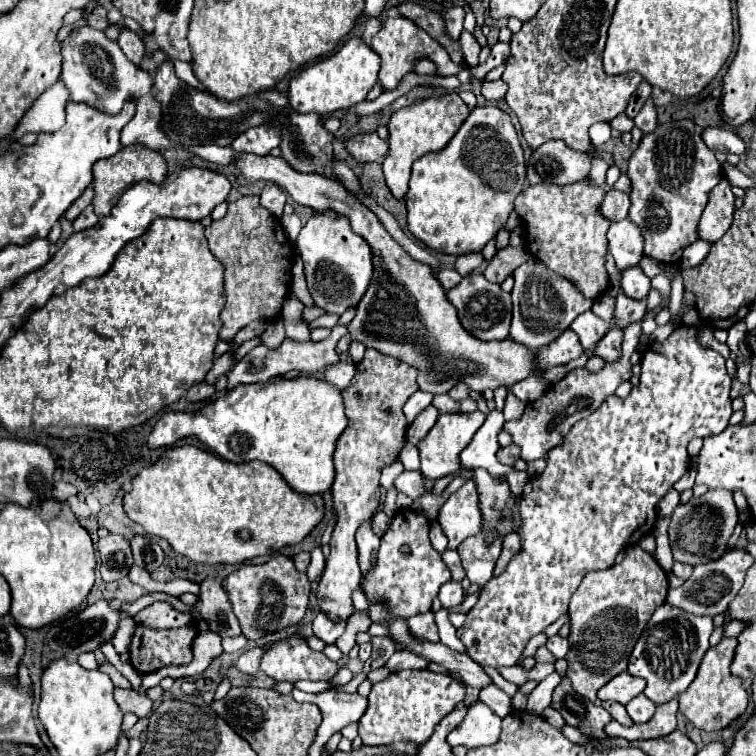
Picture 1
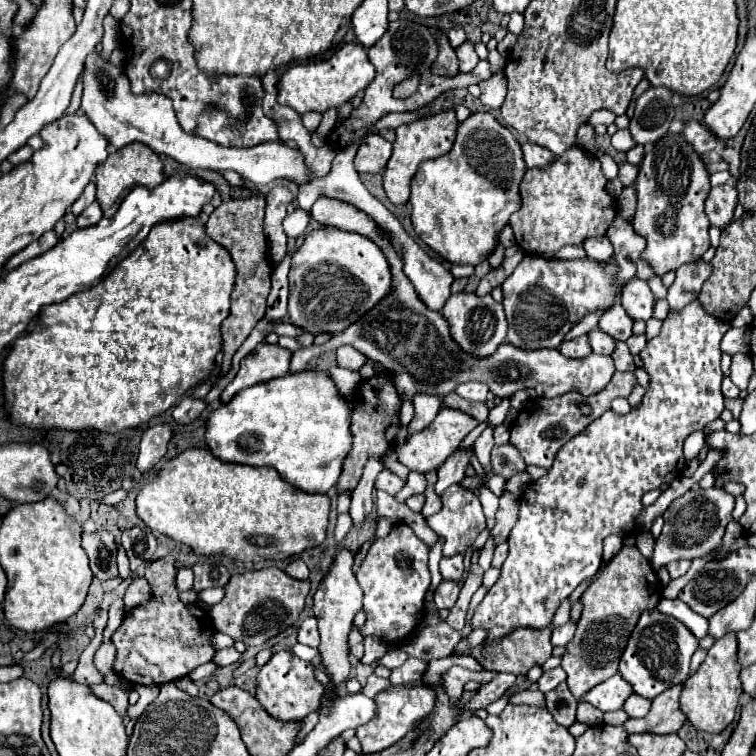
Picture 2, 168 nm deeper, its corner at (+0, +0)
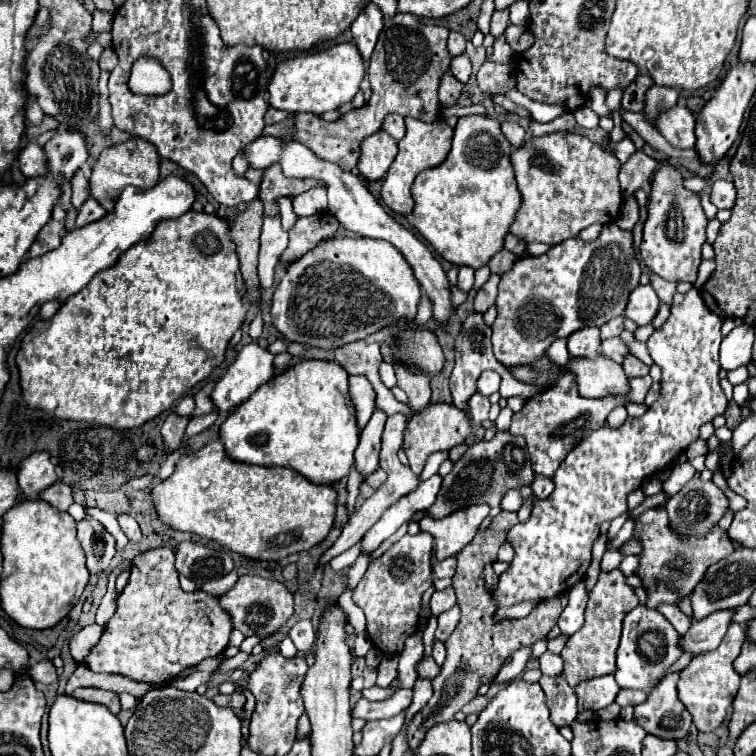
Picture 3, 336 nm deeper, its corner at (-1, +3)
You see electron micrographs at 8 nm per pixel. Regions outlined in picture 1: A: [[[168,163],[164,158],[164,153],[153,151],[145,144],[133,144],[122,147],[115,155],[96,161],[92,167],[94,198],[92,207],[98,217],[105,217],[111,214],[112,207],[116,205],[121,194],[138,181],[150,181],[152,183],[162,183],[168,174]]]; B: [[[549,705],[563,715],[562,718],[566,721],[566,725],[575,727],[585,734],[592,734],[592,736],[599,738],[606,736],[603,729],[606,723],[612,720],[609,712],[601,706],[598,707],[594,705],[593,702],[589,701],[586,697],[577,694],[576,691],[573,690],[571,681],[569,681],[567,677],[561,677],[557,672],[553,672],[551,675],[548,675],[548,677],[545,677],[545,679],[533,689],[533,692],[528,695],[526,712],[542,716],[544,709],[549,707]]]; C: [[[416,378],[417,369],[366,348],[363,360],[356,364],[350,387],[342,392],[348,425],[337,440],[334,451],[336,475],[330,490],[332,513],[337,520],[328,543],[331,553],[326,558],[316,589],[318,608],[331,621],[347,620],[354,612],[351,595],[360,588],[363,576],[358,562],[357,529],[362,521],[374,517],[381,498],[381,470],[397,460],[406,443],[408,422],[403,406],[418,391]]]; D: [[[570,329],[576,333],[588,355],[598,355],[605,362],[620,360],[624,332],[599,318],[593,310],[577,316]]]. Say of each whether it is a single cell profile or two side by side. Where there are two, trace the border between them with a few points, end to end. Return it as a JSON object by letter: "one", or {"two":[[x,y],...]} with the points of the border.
{"A":"one","B":{"two":[[562,677],[552,690],[550,705]]},"C":"one","D":{"two":[[612,326],[600,339],[592,353]]}}

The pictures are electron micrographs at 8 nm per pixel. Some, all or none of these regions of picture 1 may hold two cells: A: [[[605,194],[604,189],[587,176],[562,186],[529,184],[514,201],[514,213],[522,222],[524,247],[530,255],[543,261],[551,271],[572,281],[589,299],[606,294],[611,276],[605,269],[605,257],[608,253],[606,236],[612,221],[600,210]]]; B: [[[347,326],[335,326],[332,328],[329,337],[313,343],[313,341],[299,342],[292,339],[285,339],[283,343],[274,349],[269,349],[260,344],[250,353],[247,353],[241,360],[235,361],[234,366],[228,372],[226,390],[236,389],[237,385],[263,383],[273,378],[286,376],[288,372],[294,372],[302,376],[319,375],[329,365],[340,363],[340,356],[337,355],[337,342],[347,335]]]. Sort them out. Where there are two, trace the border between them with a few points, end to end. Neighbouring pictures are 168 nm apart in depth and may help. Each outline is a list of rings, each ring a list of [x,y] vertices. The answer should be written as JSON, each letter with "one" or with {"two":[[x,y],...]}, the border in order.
{"A":"one","B":"one"}

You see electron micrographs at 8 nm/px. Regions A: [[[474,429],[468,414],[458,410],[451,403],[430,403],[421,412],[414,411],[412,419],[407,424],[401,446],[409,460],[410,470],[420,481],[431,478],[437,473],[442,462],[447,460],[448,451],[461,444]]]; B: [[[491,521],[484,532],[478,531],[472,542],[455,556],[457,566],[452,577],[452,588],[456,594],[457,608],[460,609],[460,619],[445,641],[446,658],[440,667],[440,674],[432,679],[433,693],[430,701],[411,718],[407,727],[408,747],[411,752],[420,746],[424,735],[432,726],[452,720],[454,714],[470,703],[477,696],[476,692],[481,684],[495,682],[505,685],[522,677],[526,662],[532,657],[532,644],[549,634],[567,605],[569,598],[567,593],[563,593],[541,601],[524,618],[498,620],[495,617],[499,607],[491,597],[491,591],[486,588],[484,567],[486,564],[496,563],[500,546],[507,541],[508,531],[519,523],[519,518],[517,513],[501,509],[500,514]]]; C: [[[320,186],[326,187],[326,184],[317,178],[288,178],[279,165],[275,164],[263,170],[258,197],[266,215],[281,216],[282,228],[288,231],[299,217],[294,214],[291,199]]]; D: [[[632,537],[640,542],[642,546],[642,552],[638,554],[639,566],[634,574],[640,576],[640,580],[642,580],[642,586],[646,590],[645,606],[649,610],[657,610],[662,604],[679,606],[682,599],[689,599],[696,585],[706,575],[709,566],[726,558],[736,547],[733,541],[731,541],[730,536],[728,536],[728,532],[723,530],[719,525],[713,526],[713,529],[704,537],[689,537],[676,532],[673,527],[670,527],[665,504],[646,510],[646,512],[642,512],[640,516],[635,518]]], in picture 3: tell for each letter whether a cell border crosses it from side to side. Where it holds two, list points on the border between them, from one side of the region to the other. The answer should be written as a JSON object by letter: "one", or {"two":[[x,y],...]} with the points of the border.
{"A":{"two":[[447,451],[439,450],[433,452],[425,460],[419,476]]},"B":{"two":[[531,647],[529,645],[518,647],[503,662],[493,681]]},"C":{"two":[[290,199],[287,196],[280,196],[276,200],[279,214]]},"D":"one"}

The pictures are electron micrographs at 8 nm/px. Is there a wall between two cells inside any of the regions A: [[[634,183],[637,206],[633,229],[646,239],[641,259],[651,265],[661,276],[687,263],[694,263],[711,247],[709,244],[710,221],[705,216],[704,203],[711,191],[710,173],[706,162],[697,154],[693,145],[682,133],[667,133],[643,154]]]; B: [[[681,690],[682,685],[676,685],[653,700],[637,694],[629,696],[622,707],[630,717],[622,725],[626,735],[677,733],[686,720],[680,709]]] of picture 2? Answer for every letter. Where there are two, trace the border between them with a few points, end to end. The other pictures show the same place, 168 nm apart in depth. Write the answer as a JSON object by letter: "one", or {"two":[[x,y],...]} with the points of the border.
{"A":"one","B":{"two":[[652,700],[645,716],[630,718]]}}

